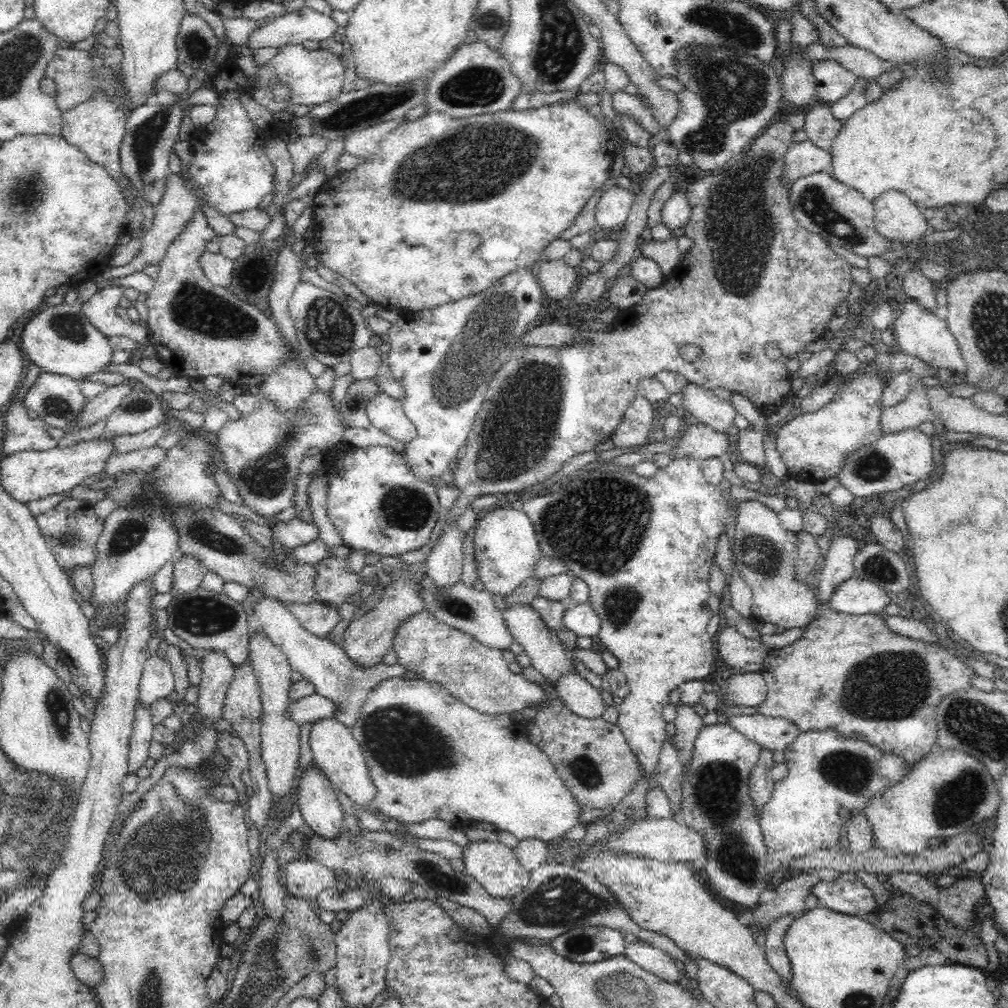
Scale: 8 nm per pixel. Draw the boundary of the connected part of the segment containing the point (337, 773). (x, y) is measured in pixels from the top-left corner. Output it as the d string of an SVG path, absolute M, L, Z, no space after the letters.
M333 717L324 718L312 722L312 729L309 735L309 743L313 753L313 763L333 782L340 790L344 792L354 804L357 804L366 811L371 810L372 800L374 800L374 783L370 779L370 772L367 768L366 759L362 754L360 743L354 738L352 728L342 724L340 720L334 720Z

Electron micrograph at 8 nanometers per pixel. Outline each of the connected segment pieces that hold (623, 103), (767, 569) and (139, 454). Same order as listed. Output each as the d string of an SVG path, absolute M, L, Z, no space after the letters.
M618 90L611 96L612 106L617 114L629 114L629 116L633 116L646 132L652 134L652 137L657 136L661 126L654 118L652 109L646 106L639 94L632 95L623 90Z
M757 501L739 503L732 561L734 572L752 589L752 615L755 620L783 626L786 630L808 626L816 618L818 604L814 587L798 583L798 538L784 530L776 513Z
M157 444L152 448L142 448L134 452L112 454L108 457L103 471L110 479L124 471L144 472L158 464L164 456L166 449L158 447Z

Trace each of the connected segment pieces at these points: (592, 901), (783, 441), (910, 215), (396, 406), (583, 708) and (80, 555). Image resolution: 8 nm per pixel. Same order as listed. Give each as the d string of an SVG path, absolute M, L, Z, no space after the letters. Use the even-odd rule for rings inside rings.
M547 863L534 868L530 873L528 886L511 899L511 909L494 928L499 940L529 937L540 940L552 940L564 932L570 932L579 925L597 925L632 932L640 941L650 943L652 932L644 932L639 924L630 918L622 903L614 897L607 886L599 883L593 874L580 870L574 865Z
M868 369L861 373L854 373L845 385L842 385L834 398L821 406L816 412L794 415L793 419L775 428L776 436L773 438L776 449L779 452L787 472L791 479L805 481L808 483L820 483L838 474L842 468L842 462L846 460L848 452L854 452L859 445L874 444L884 432L882 432L882 392L885 387L884 376L877 369Z
M886 190L880 196L876 196L876 200L872 202L872 211L874 211L874 227L876 227L876 231L884 239L892 241L896 248L904 246L906 243L918 241L929 227L926 224L923 210L919 209L913 200L910 200L908 196L902 194L899 190Z
M380 391L366 405L366 414L372 426L398 440L409 443L416 435L416 427L405 415L401 401Z
M576 671L564 672L553 686L574 714L588 720L600 719L604 714L605 705L600 693Z
M68 498L34 519L49 550L62 569L90 567L94 564L97 540L104 526L104 520L99 519L95 514L94 504Z

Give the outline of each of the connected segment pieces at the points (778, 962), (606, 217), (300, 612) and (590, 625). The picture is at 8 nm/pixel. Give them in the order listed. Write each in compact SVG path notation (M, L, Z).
M785 914L770 924L765 937L765 955L771 968L792 990L792 965L785 951L785 936L795 916Z
M614 186L602 193L595 208L595 220L600 228L622 227L628 220L628 214L634 204L631 189Z
M316 601L315 603L308 603L306 606L302 606L302 603L284 603L282 605L294 615L305 630L319 638L325 638L329 635L340 621L338 611L322 602Z
M588 601L578 605L567 605L563 618L566 629L574 632L576 637L593 638L600 632L600 619Z

